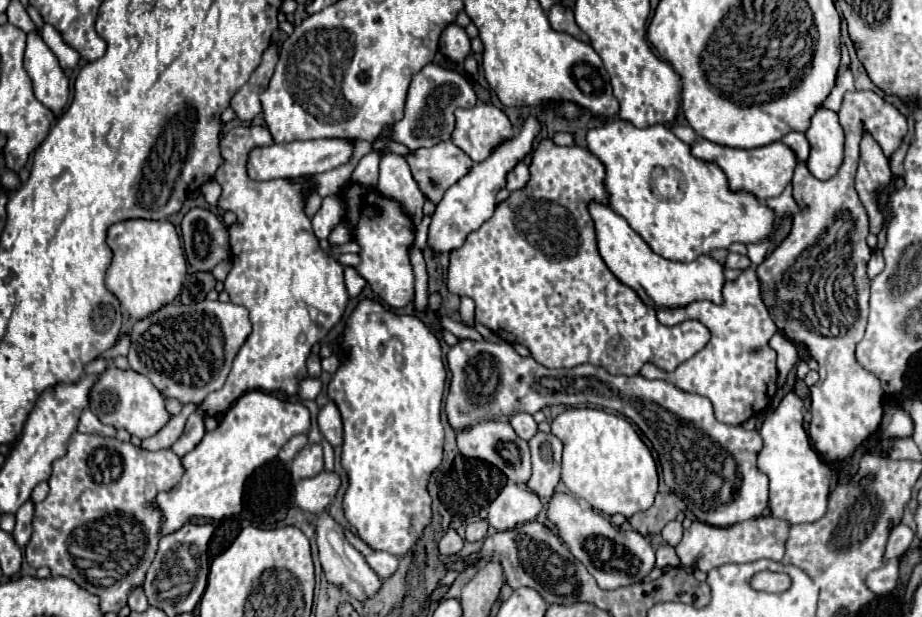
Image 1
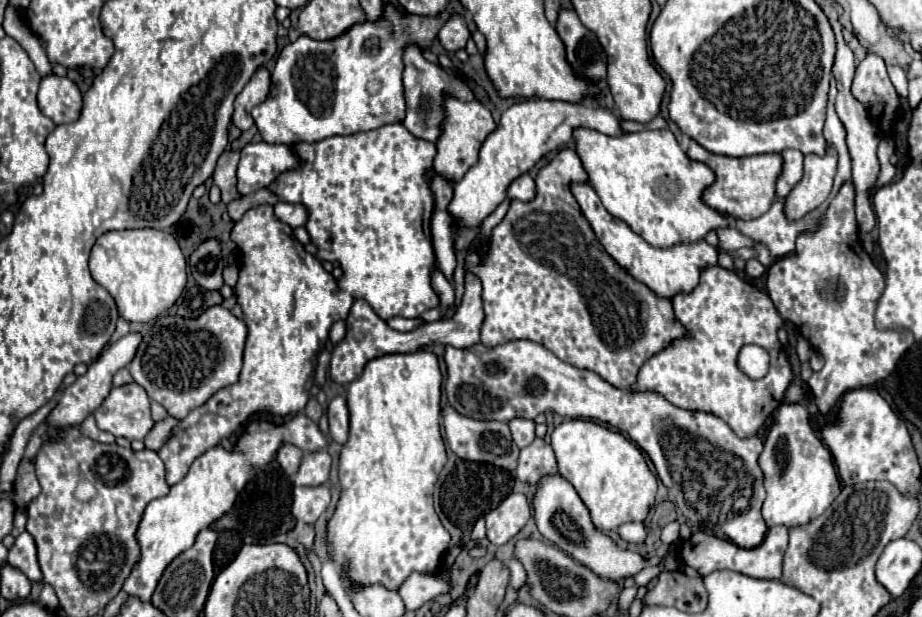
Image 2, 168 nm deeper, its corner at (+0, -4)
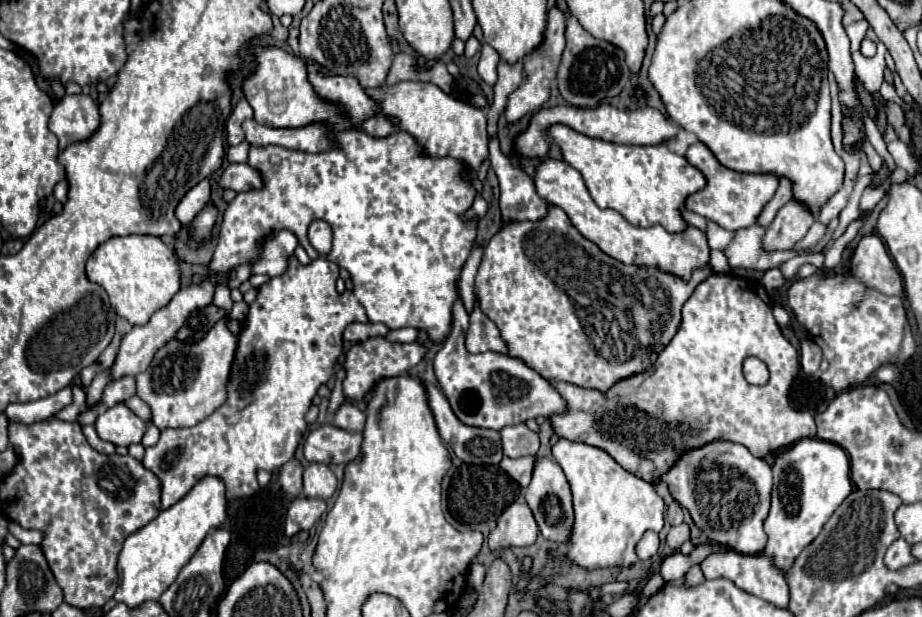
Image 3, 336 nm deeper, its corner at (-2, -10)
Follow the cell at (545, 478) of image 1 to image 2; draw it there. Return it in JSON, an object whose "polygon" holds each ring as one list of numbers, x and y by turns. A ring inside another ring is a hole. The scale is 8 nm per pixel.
{"polygon":[[535,439,531,445,519,451,515,477,523,483,537,483,543,475,555,475,557,473,557,459,555,451,549,443,543,439]]}

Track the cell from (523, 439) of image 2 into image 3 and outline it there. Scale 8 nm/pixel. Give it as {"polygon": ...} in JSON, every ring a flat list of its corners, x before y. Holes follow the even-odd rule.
{"polygon":[[511,425,501,429,503,439,503,453,507,457,523,457,523,455,537,455,539,449,539,435,531,431,527,425]]}

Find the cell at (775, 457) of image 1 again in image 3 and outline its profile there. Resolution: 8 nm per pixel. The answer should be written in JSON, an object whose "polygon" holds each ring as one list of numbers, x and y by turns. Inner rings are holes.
{"polygon":[[801,439,777,453,773,463,771,511,765,519,765,533,769,535,769,541,763,555,773,555,775,565,781,571,787,571,793,559,817,537,825,521,849,493,849,459,839,445,829,445,821,439]]}

